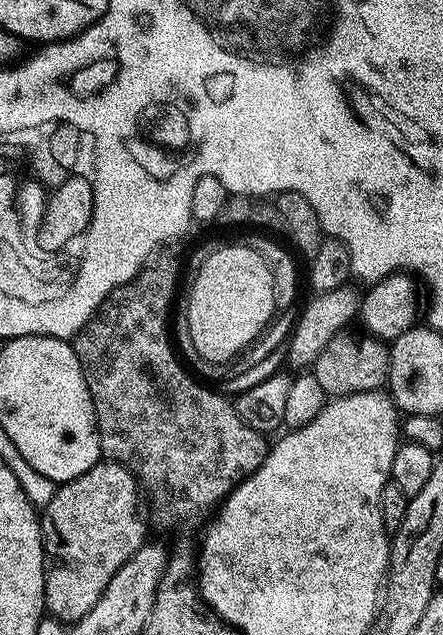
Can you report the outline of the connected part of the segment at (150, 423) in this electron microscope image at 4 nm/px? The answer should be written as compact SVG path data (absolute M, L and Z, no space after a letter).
M167 250L160 251L151 257L139 273L134 276L128 284L122 284L119 288L114 288L109 295L103 299L103 304L95 312L95 316L84 326L73 338L73 347L77 358L81 362L81 370L85 374L85 382L89 386L89 394L93 398L95 407L95 425L99 427L99 450L106 459L117 462L125 466L135 476L138 487L145 493L145 500L151 503L151 508L155 511L155 520L163 528L195 528L199 523L202 525L208 519L207 511L211 507L222 505L227 499L227 495L232 492L246 476L252 476L265 462L269 451L269 440L266 435L257 430L253 430L237 414L234 403L230 399L226 400L219 392L214 392L211 388L206 388L206 383L194 380L196 377L190 371L186 372L184 361L177 355L173 347L172 337L169 335L169 322L171 316L171 299L175 296L175 287L179 284L179 260L175 256L170 256Z

